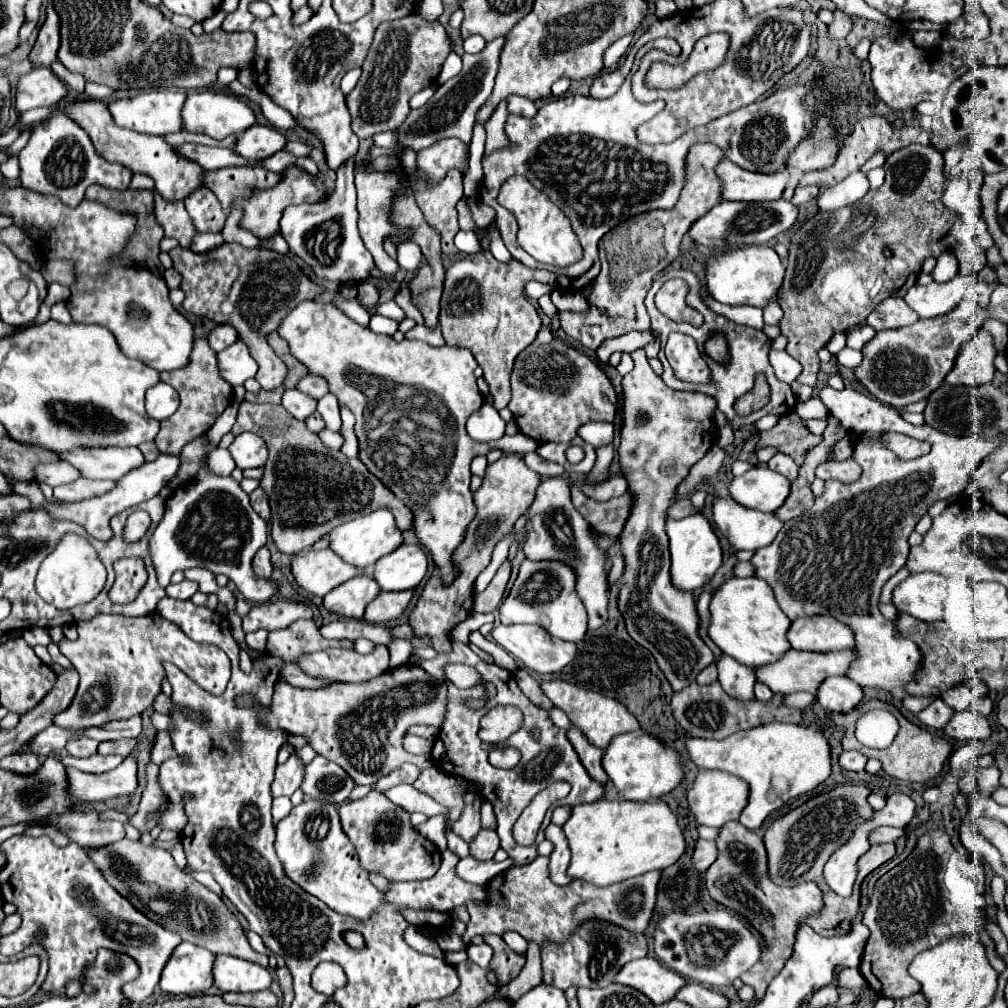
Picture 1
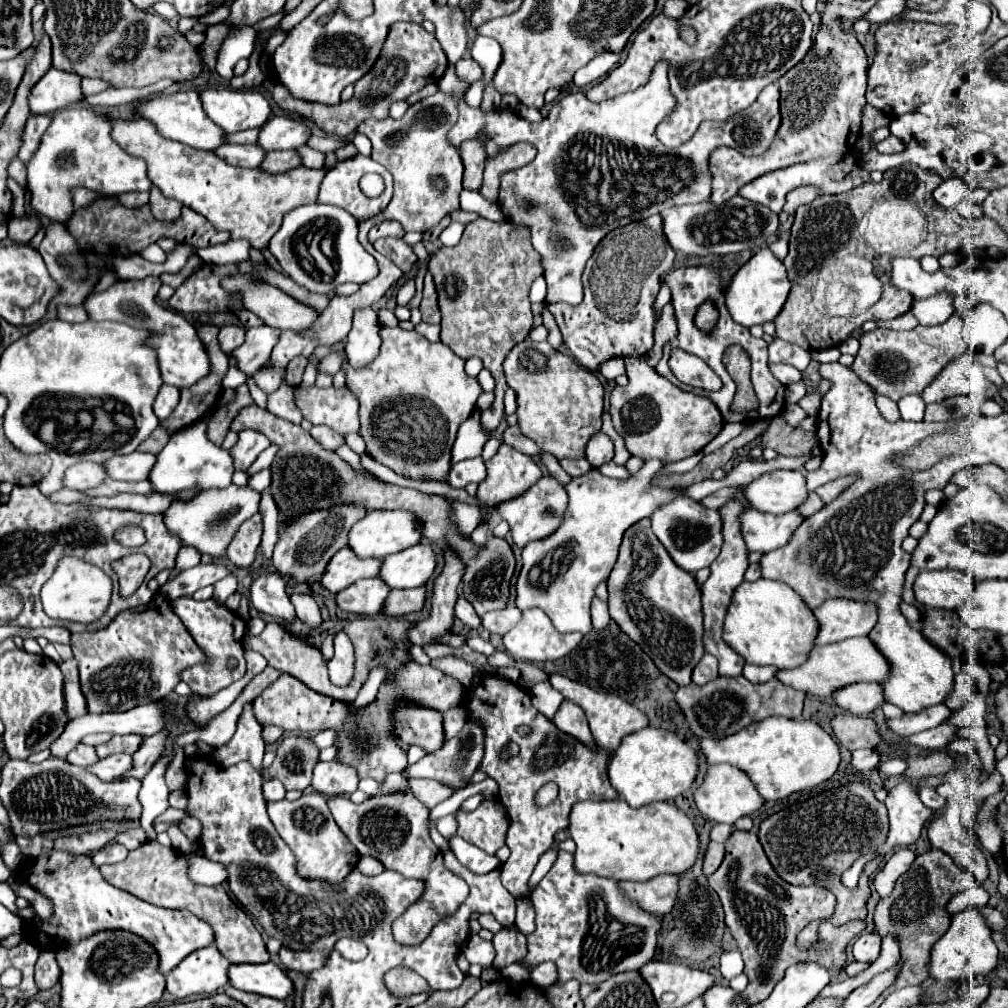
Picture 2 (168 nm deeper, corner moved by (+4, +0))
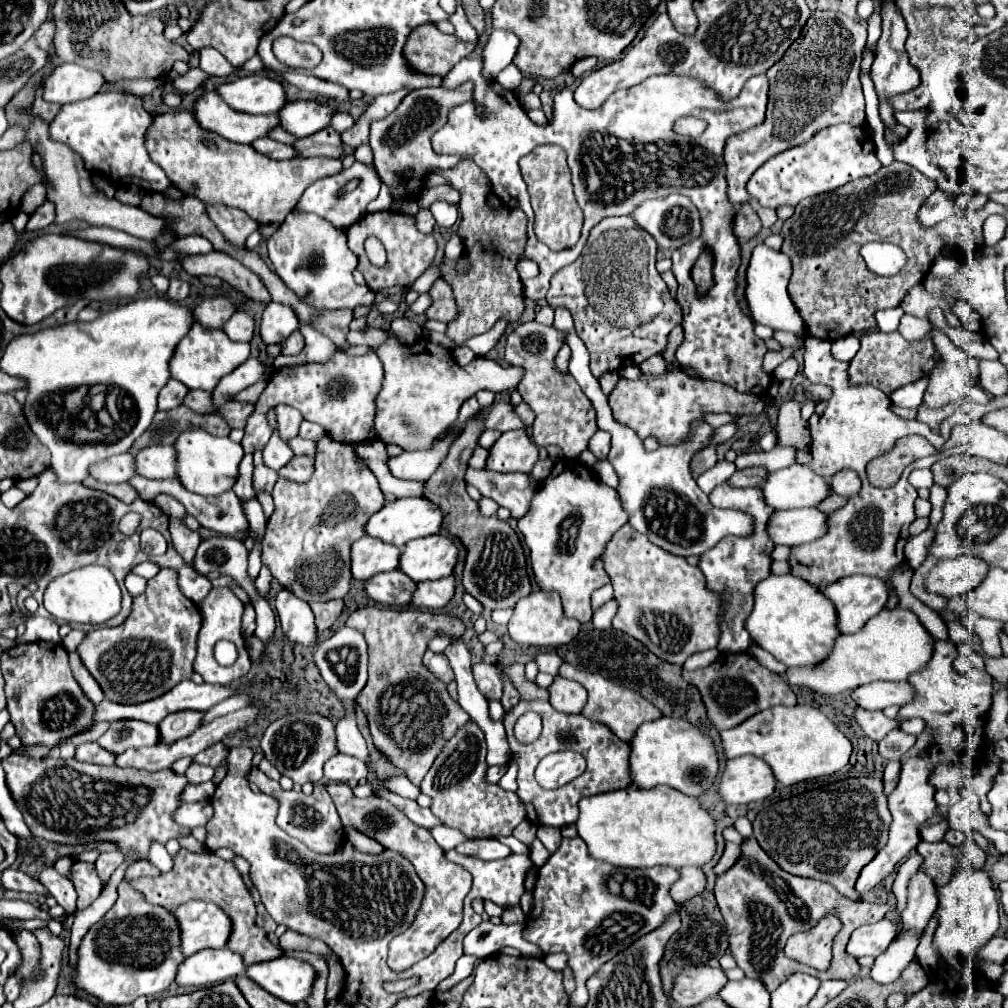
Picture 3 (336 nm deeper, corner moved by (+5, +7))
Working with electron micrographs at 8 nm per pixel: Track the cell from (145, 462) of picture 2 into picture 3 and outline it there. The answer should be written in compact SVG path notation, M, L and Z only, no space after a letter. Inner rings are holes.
M156 446L142 448L136 456L136 474L144 478L172 478L176 474L174 466L174 448L172 446Z

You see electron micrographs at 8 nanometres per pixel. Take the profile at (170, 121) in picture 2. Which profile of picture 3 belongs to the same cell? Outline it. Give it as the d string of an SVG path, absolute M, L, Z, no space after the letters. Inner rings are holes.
M214 90L204 92L192 108L200 128L216 132L226 140L250 144L256 138L266 136L268 130L278 126L278 116L250 116L232 110Z

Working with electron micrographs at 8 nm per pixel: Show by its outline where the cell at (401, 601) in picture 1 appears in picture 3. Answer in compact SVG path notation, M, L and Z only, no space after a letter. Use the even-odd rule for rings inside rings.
M452 576L434 580L434 582L418 582L416 592L412 596L412 606L440 610L450 602L452 596L454 596L454 578Z

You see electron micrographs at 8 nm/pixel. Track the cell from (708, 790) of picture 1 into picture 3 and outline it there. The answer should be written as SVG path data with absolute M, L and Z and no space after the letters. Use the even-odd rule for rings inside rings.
M740 756L726 762L718 778L718 794L724 804L750 804L774 792L774 778L768 764L756 756Z

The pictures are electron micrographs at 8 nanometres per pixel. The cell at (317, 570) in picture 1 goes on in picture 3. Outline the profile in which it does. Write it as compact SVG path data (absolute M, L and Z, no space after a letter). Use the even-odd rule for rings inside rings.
M362 536L352 544L352 578L368 580L378 572L398 568L400 550L392 544L384 544L372 536Z

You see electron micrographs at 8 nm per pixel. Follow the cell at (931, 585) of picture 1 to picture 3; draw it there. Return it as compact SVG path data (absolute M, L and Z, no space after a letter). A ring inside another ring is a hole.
M978 556L940 560L926 578L926 590L944 598L964 596L978 586L988 572L988 564Z

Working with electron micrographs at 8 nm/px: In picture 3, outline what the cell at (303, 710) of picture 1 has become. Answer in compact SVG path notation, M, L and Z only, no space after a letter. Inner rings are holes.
M426 652L424 664L426 664L426 668L428 668L432 674L436 674L436 678L444 680L444 684L450 684L450 682L454 682L452 668L450 668L450 664L448 664L448 658L446 658L444 654Z

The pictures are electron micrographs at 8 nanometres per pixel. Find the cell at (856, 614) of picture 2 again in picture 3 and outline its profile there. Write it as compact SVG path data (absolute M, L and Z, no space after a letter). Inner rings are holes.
M848 576L822 590L824 596L834 604L838 616L838 632L854 634L872 616L876 616L886 600L886 584L870 576Z

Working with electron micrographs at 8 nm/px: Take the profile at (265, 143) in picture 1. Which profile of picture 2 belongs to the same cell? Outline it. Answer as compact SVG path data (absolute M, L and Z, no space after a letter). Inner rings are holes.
M273 117L265 127L261 127L259 145L265 147L265 151L277 151L277 149L297 149L305 145L311 137L311 127L305 125L305 121L297 121L291 117Z

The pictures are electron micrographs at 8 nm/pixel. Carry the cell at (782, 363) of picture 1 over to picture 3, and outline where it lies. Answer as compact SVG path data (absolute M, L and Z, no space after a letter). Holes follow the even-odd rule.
M788 358L786 362L782 362L776 370L774 370L774 376L778 382L784 382L784 380L794 380L798 374L798 362L794 358Z

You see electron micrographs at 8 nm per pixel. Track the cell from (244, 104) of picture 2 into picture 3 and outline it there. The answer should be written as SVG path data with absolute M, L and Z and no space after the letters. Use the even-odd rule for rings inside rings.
M262 74L240 76L234 82L224 82L218 86L218 94L228 106L236 108L236 112L248 112L254 116L278 112L286 102L282 84Z

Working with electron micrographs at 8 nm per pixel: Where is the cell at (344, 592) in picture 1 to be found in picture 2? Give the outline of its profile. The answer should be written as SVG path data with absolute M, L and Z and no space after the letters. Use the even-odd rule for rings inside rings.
M379 577L361 579L361 581L353 583L351 587L337 593L337 605L343 611L373 617L373 615L381 613L389 591L391 591L391 587Z

